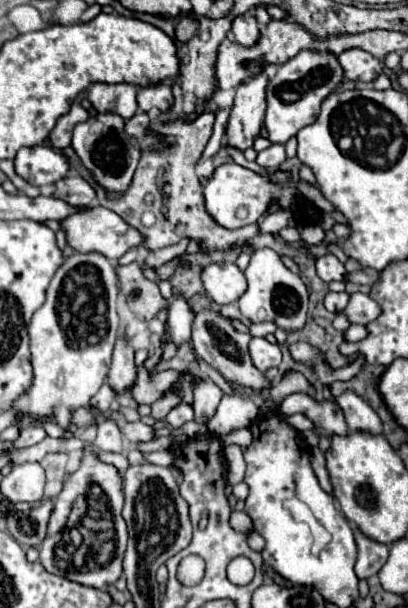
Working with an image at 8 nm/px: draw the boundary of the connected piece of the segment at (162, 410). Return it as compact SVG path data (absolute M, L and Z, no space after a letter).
M181 372L181 374L179 374L179 386L167 390L163 396L159 396L159 398L151 404L151 410L153 410L151 416L153 416L155 420L165 420L165 416L169 414L169 410L173 410L175 406L181 404L181 400L183 400L183 378L185 378L185 374L187 374L187 372Z

